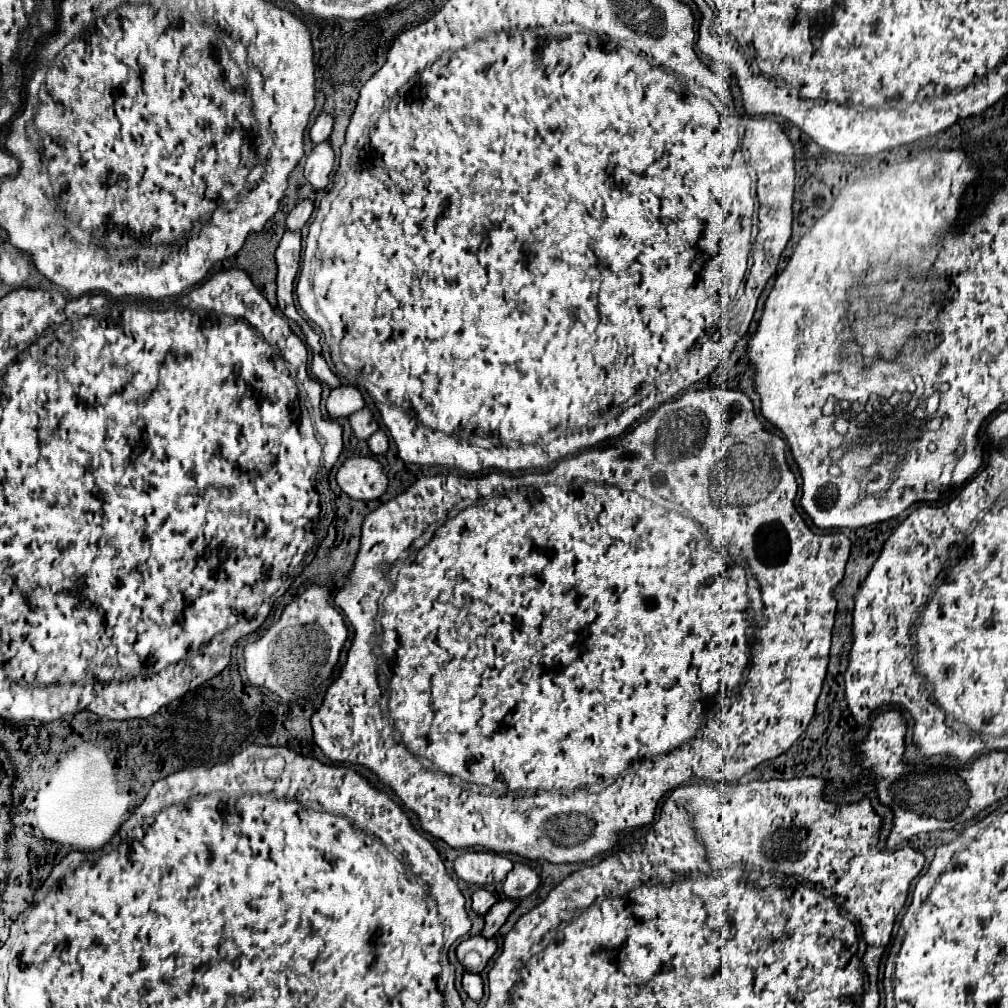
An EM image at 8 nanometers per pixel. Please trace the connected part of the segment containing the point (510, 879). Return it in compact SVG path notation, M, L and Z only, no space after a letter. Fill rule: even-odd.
M514 863L512 871L508 873L506 881L502 883L502 891L510 899L524 899L536 891L538 883L540 883L540 875L534 867L526 865L526 863Z

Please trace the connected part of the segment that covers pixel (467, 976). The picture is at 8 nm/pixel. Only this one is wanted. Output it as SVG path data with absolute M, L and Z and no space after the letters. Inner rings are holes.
M464 973L464 979L462 979L462 985L464 985L464 991L470 995L470 999L474 1001L480 1001L482 995L484 995L484 983L482 983L482 977L476 975L476 973Z

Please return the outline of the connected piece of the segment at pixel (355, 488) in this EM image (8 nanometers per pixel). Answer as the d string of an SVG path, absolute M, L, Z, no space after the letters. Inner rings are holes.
M348 457L336 471L338 487L352 499L378 499L386 487L388 477L374 457Z

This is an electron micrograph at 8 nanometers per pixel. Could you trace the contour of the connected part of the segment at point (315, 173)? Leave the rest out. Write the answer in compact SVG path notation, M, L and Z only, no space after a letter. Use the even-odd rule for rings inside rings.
M322 141L312 147L312 153L306 157L304 175L312 183L314 191L328 185L330 171L334 167L334 151L330 147L330 141Z

